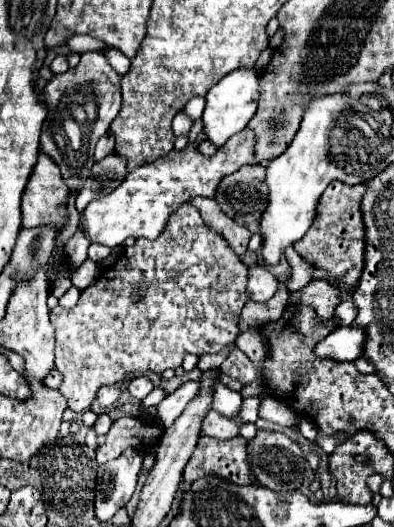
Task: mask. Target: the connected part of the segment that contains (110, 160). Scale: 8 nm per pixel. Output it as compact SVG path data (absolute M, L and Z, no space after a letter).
M116 152L94 162L88 180L82 184L82 188L76 196L76 208L78 208L80 216L82 216L84 208L88 206L88 202L116 190L126 180L126 176L128 176L126 160L124 160L124 156L120 156Z

